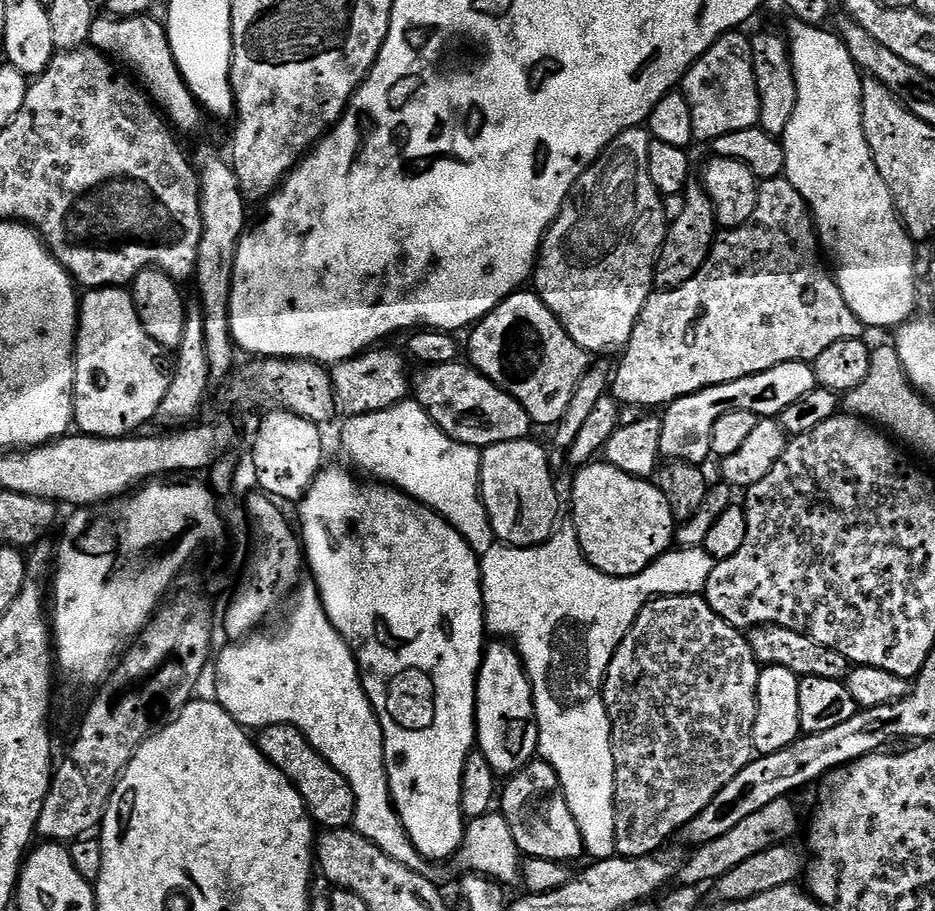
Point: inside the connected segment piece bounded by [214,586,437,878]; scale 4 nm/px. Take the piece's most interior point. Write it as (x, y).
(306, 675)

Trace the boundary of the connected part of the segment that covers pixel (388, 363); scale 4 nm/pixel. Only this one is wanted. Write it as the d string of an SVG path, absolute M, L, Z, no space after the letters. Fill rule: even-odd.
M380 346L369 350L353 360L344 360L331 369L335 388L336 407L345 417L361 416L378 410L386 410L402 403L410 396L410 373L404 360L396 352Z

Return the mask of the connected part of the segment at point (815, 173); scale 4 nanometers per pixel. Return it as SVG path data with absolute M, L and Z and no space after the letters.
M792 20L789 25L786 36L792 49L798 102L794 106L794 118L790 118L790 126L786 126L782 137L785 150L783 175L808 204L823 251L827 255L829 252L836 263L836 285L842 290L842 298L846 298L846 306L850 306L856 319L869 329L895 330L913 319L917 311L916 252L912 249L912 237L905 232L896 215L890 190L886 182L882 182L882 174L878 174L878 166L864 137L860 109L862 73L835 31L824 26L815 28L800 20Z

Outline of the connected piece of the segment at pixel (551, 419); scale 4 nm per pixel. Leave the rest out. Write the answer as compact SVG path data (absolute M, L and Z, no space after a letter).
M517 290L467 333L466 360L494 386L506 390L530 414L533 425L559 424L578 382L588 373L589 353L570 334L535 291Z

